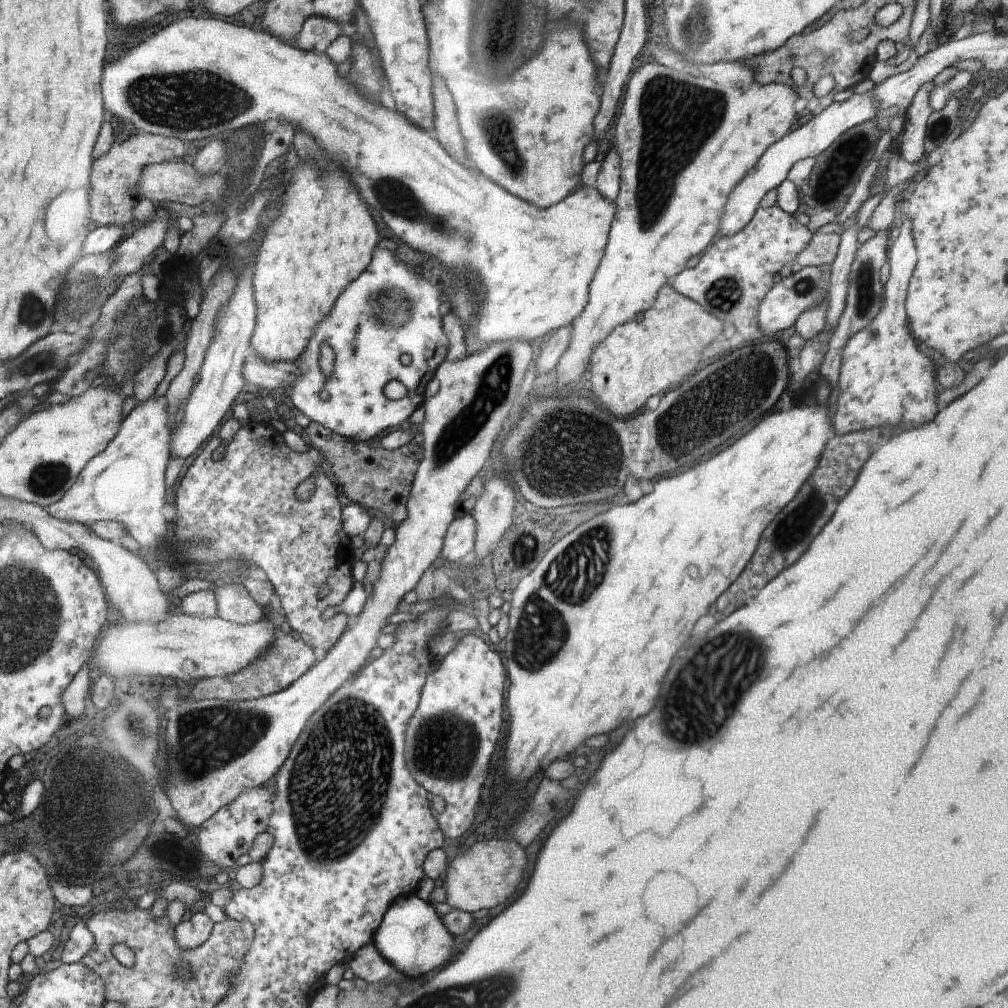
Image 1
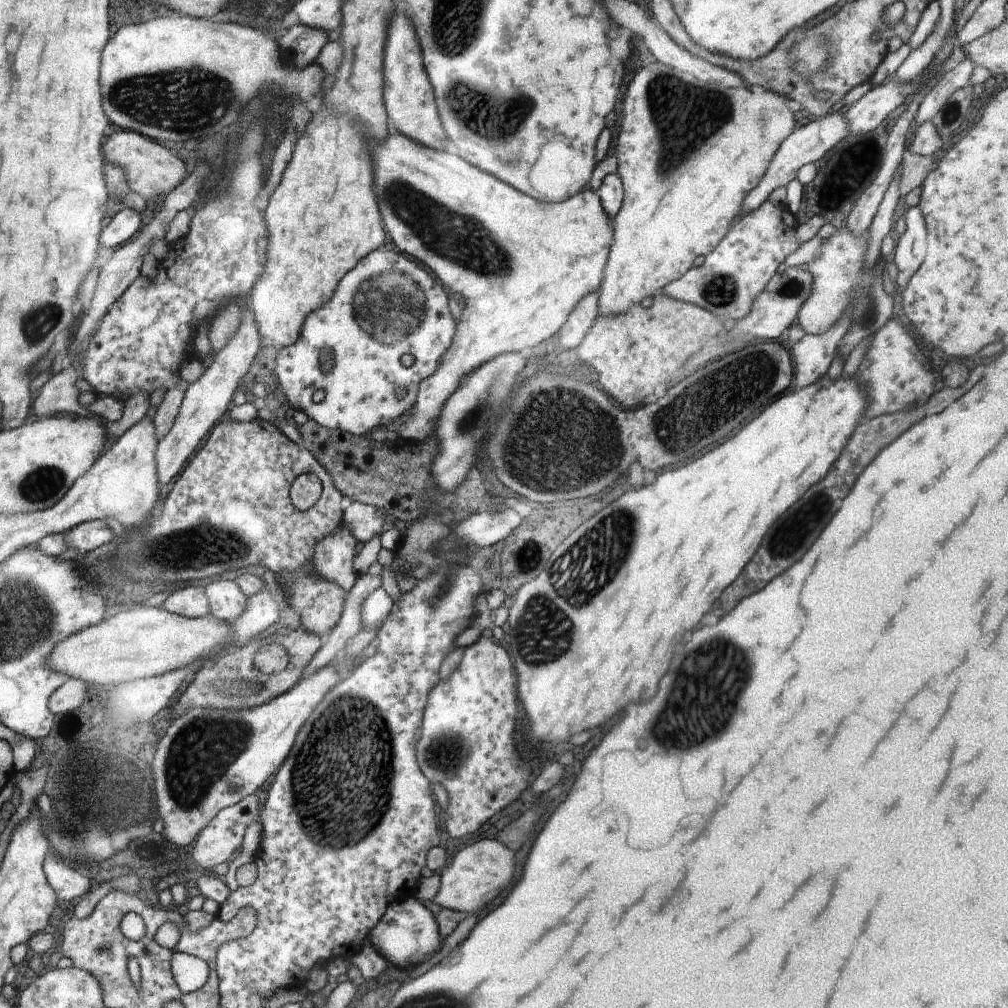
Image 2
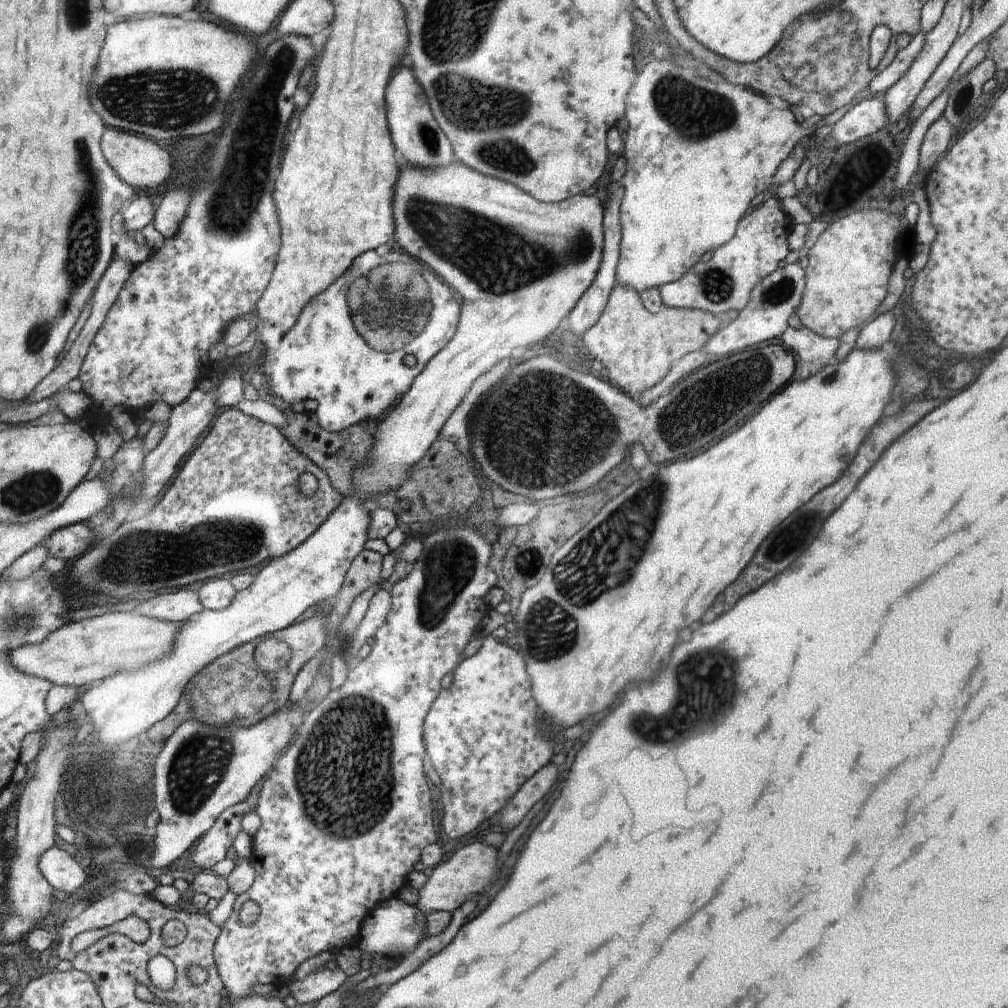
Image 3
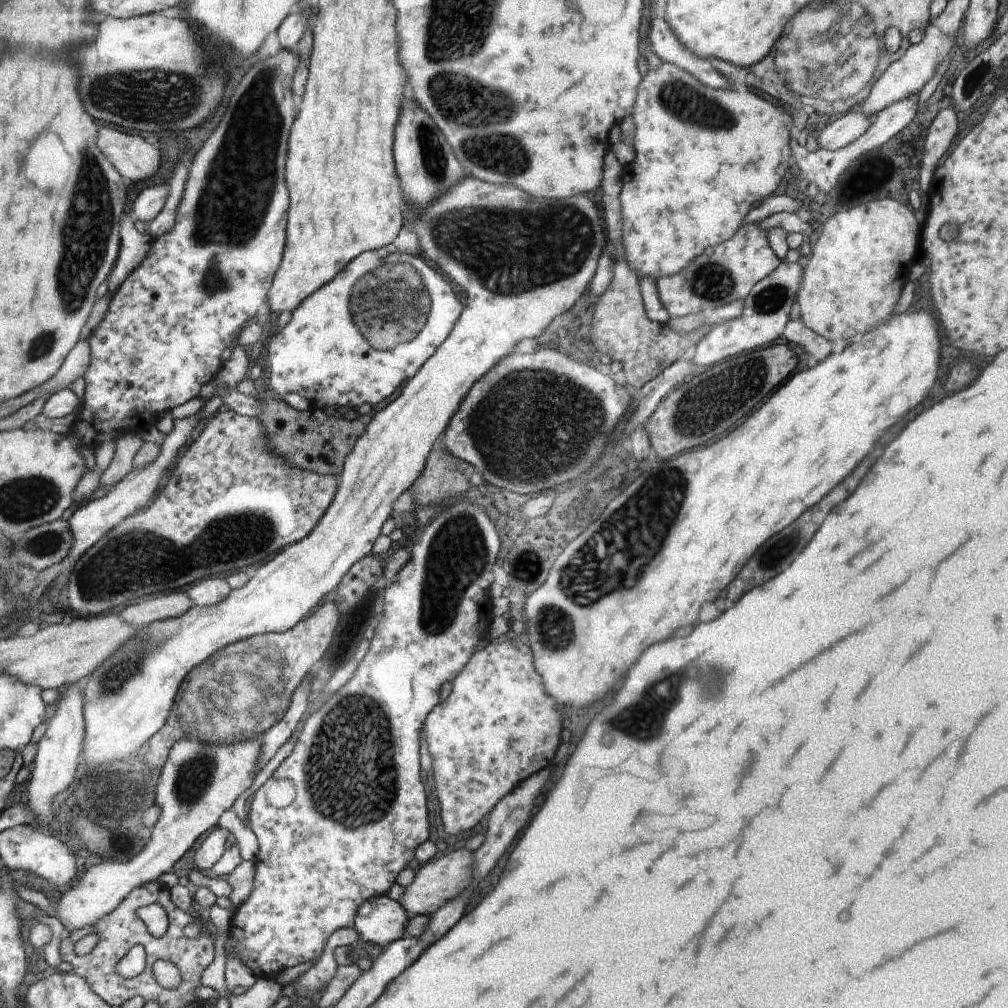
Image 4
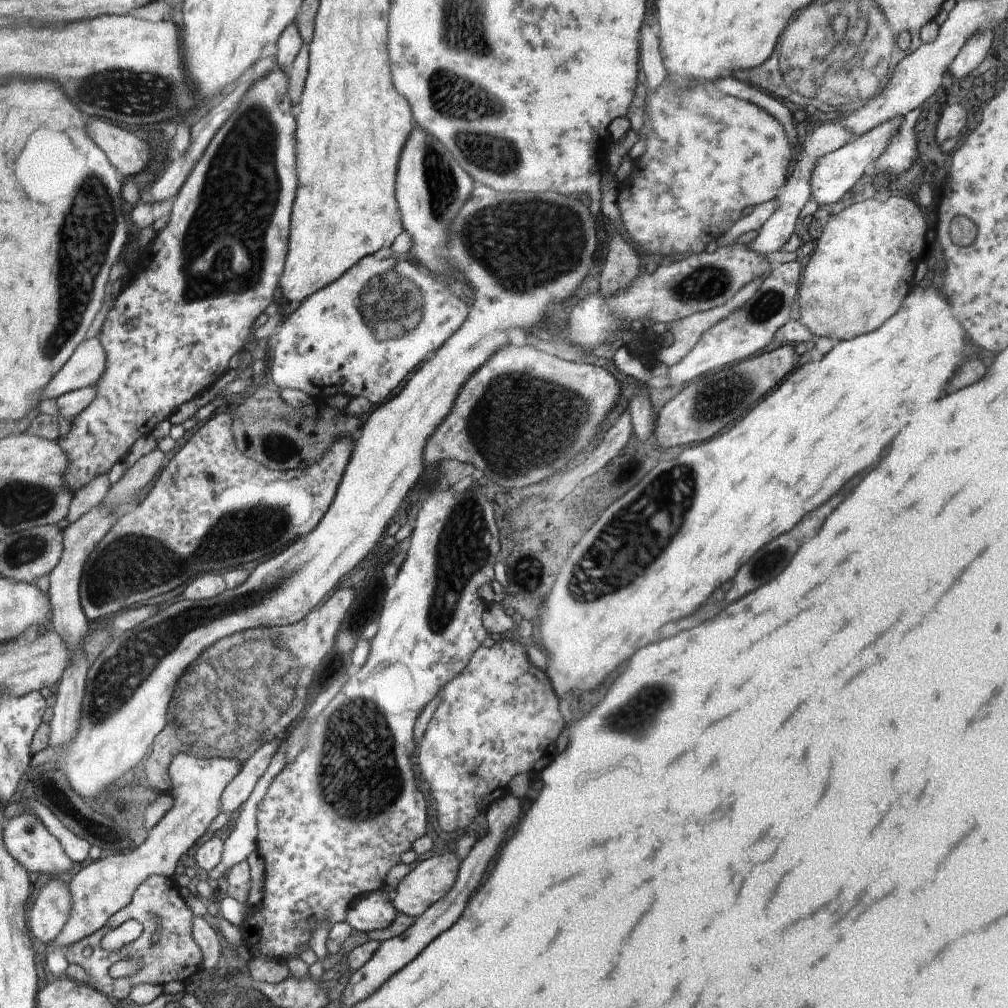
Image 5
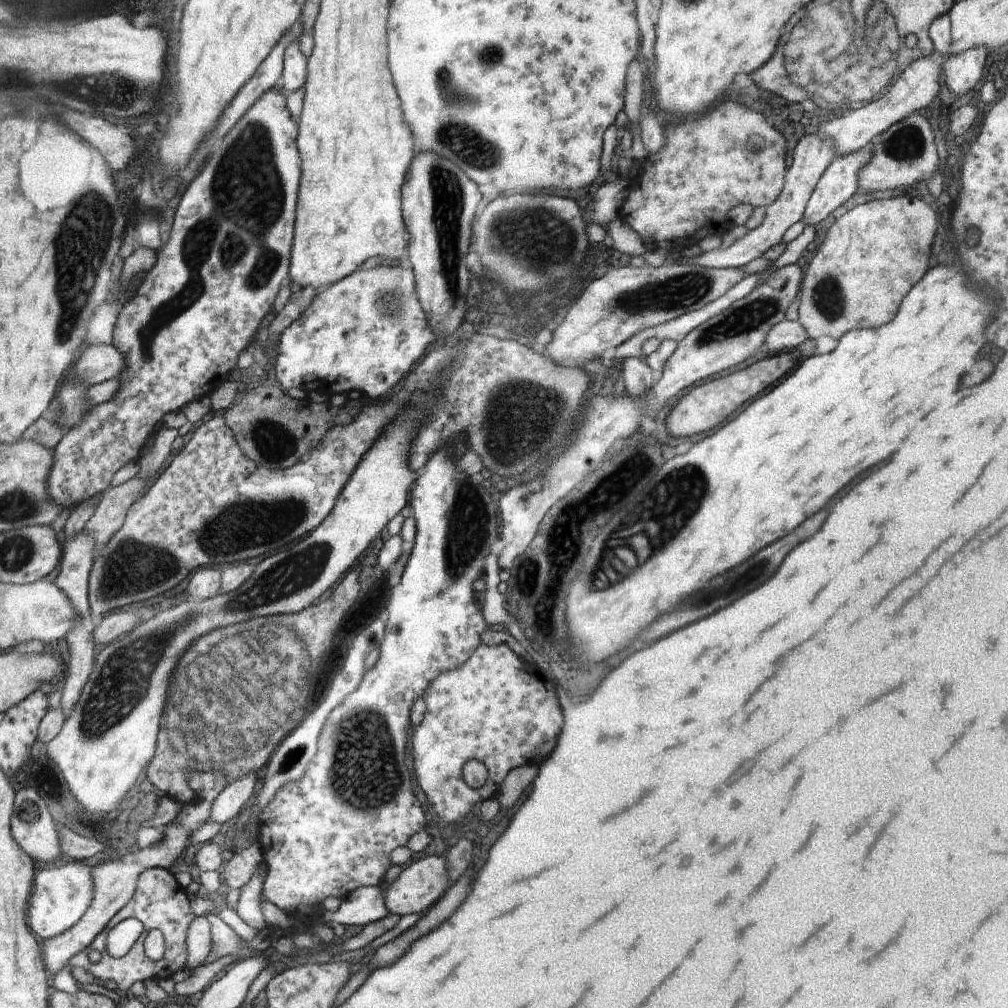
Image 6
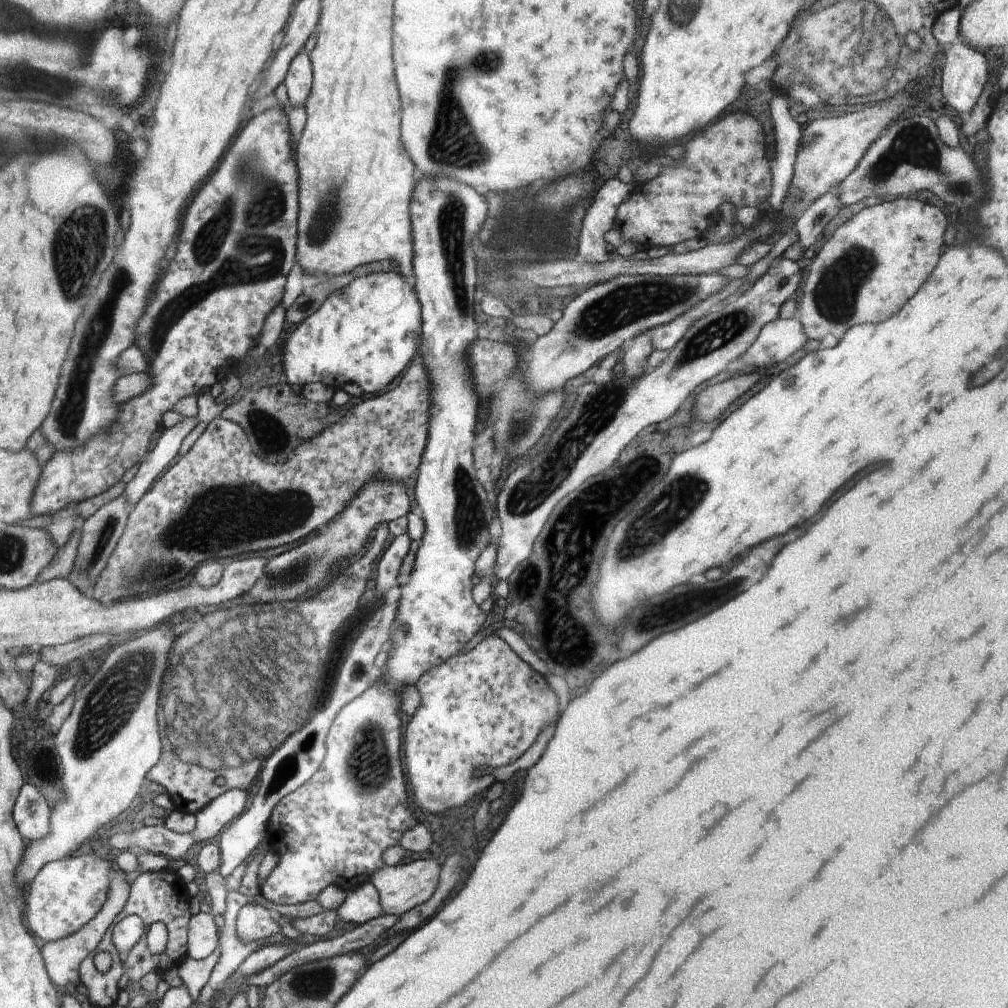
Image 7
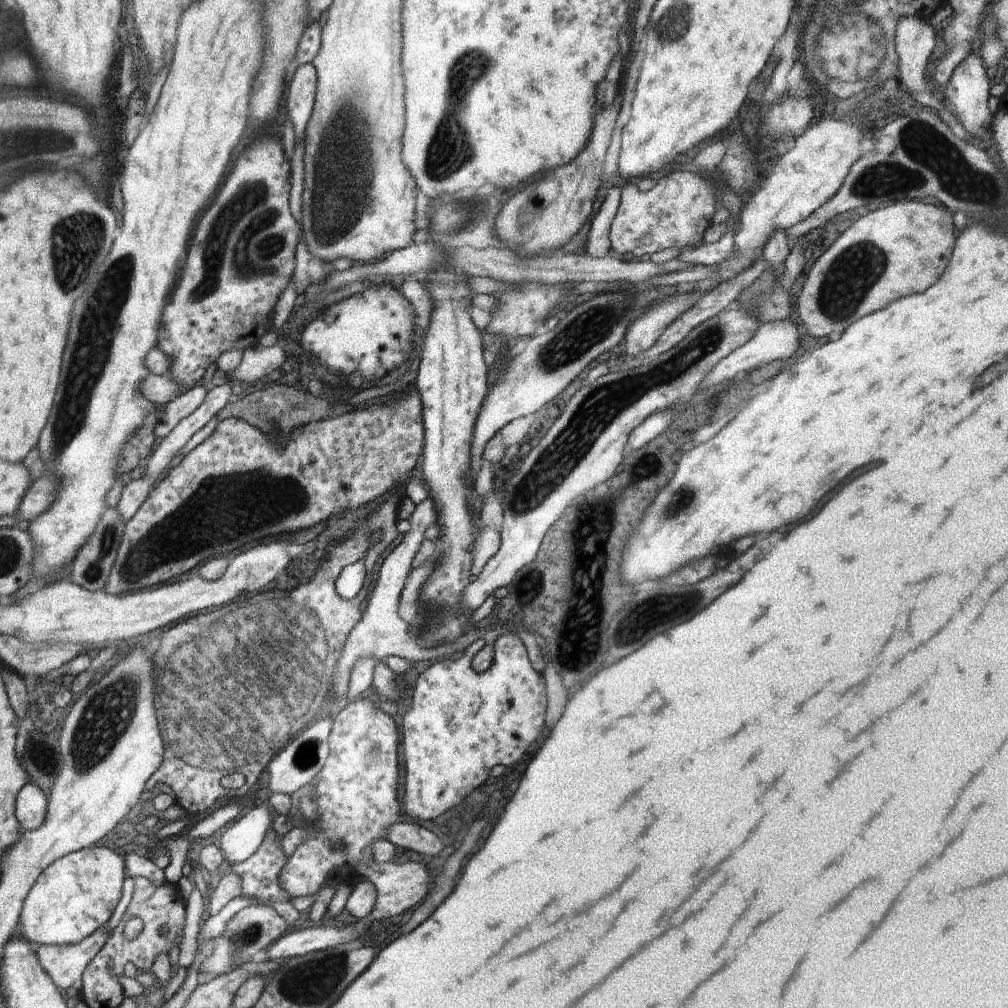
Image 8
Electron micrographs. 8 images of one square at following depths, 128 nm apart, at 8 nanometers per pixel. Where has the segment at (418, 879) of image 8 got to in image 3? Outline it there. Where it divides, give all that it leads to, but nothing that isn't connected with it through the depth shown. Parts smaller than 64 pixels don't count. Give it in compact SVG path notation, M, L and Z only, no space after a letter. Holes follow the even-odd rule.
M482 841L462 846L444 864L440 863L431 870L432 874L428 875L429 880L424 888L419 890L421 901L416 906L426 913L431 910L453 913L464 902L472 900L475 895L480 895L496 882L499 876L498 857L498 848Z

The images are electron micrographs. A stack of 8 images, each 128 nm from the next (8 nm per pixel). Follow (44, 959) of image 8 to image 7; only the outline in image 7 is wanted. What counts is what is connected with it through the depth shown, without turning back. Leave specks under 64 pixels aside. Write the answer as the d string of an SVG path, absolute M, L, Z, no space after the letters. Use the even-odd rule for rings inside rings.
M116 867L113 872L113 880L110 882L110 890L108 898L103 908L98 912L97 916L92 918L84 928L76 933L72 933L69 937L42 943L42 954L45 955L45 963L48 967L52 980L62 988L67 988L68 985L77 986L80 983L79 966L82 960L90 954L96 952L97 946L101 944L106 932L121 916L121 910L128 904L126 900L129 898L130 883L126 881L126 875L122 869Z

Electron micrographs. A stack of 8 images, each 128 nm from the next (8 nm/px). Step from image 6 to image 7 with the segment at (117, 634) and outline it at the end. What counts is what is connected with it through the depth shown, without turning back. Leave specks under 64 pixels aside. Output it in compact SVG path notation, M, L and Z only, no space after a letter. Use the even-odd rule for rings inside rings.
M112 633L86 635L65 645L41 648L40 656L45 663L66 668L72 660L81 658L88 652L104 649L104 646L113 644L115 641L117 641L117 637Z

